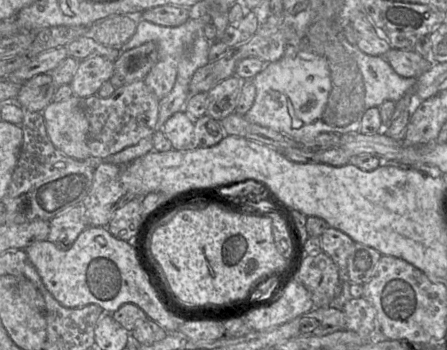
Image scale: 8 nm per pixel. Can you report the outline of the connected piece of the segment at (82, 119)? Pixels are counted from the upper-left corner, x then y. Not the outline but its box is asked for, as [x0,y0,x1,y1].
[42,96,90,161]

